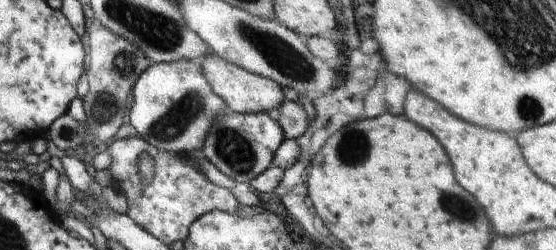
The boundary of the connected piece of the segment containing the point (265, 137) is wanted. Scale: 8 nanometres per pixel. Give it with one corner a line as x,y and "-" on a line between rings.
227,110
222,116
218,116
218,120
214,120
213,127
206,134
201,155
228,178
237,183
249,183
270,168
274,153
284,139
284,132
273,115
238,114

